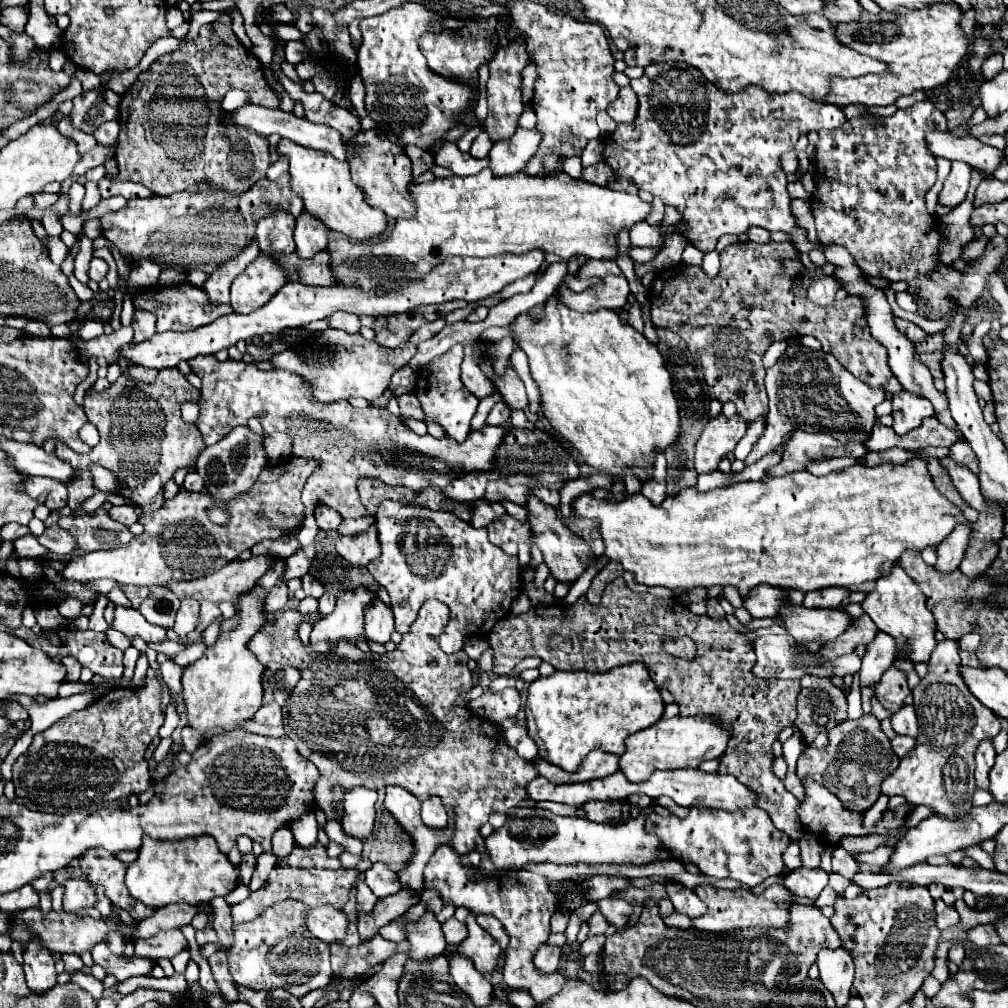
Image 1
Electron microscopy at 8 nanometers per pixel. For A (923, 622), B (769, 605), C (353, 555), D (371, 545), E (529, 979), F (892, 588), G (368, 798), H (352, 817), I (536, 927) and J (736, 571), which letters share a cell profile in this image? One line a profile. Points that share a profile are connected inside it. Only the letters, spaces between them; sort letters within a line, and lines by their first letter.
A F
B
C D
E I
G H
J

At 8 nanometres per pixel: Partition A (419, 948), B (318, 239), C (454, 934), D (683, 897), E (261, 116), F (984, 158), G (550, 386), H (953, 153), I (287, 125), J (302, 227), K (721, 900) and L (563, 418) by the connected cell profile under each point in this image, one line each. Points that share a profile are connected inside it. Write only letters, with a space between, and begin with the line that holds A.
A
B J
C
D
E I
F H
G L
K

